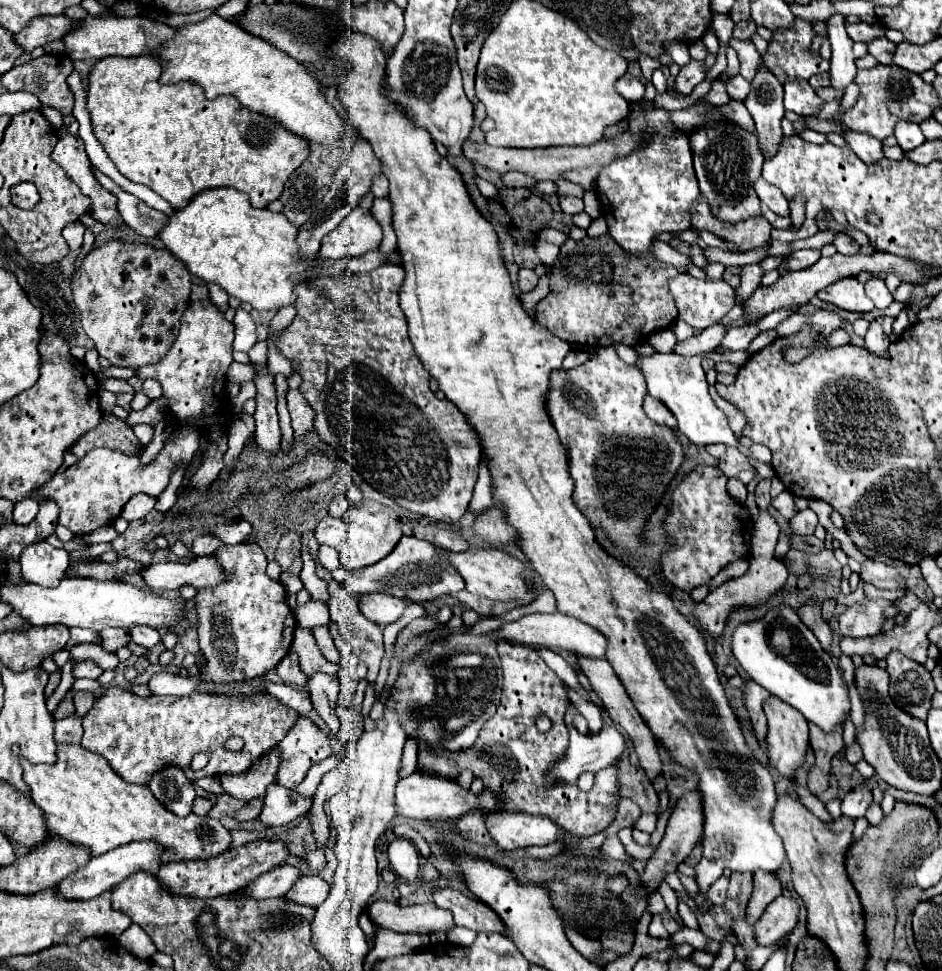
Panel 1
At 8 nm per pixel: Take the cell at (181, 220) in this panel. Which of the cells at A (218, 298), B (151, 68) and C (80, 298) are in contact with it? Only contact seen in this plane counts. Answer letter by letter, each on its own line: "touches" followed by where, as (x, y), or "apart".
A: touches (219, 287)
B: touches (223, 186)
C: touches (179, 259)

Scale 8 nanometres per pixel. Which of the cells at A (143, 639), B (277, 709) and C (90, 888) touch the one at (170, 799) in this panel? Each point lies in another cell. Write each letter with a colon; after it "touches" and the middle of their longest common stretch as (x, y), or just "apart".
A: apart
B: touches (176, 768)
C: apart

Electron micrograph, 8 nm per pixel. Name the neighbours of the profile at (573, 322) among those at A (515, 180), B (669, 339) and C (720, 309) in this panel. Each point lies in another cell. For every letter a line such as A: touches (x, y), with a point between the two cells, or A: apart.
A: apart
B: touches (658, 331)
C: touches (672, 295)

